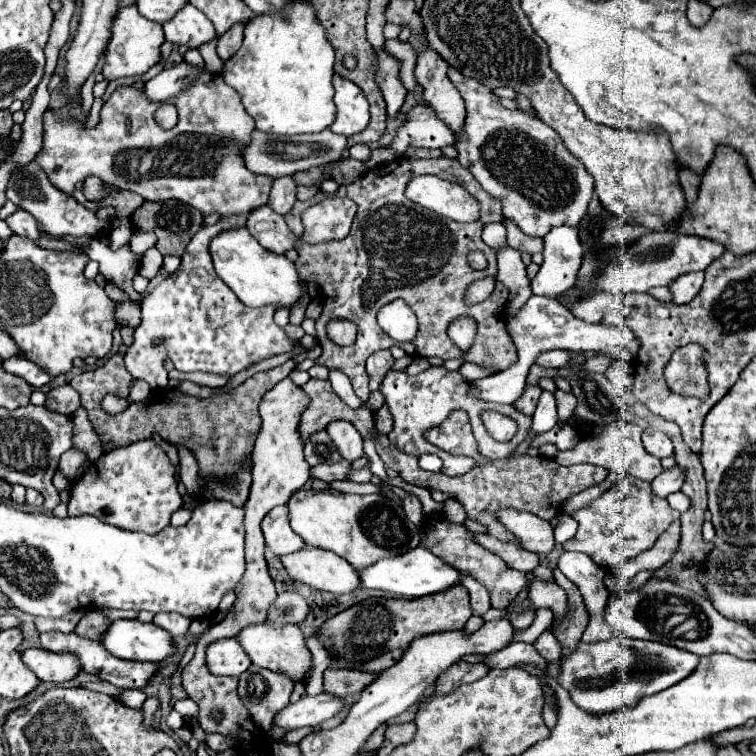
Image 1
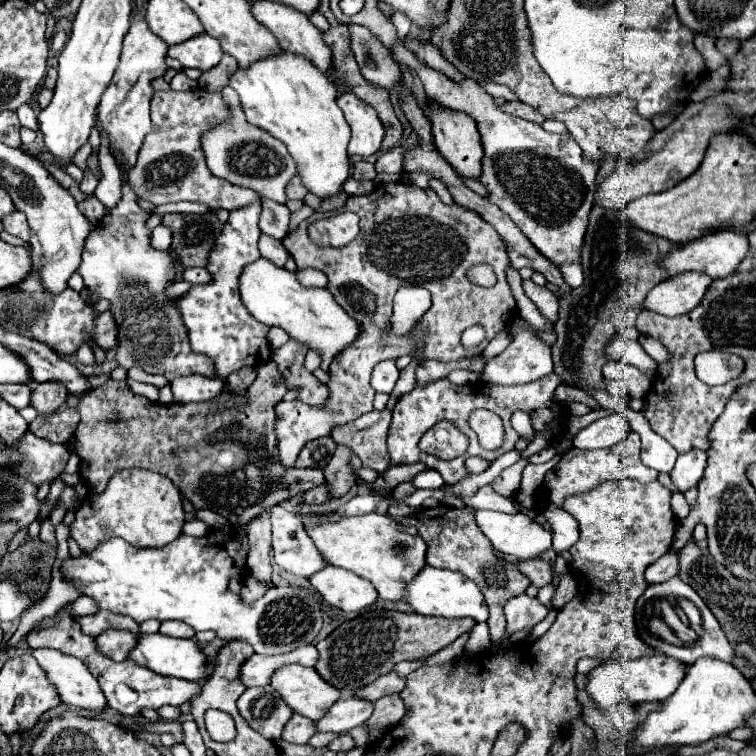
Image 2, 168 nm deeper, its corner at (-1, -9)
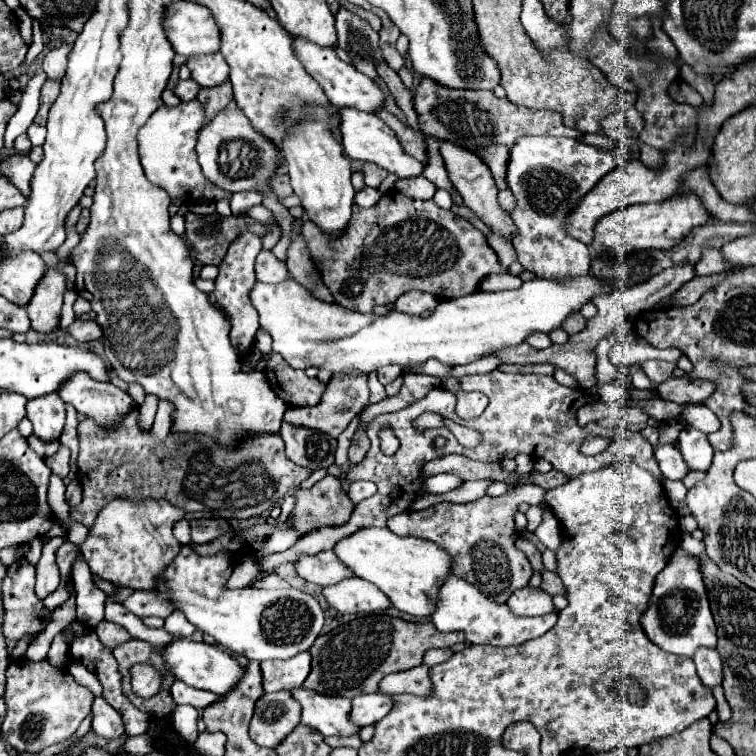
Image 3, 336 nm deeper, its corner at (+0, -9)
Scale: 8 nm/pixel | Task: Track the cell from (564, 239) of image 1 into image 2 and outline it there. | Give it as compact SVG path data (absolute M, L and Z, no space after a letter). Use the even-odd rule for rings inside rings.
M564 262L564 264L560 264L560 272L562 272L562 278L566 280L566 284L570 282L572 288L578 288L584 280L580 262Z

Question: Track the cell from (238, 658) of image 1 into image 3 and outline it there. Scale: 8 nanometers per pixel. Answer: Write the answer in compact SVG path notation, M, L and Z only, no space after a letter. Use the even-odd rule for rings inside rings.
M301 652L289 660L265 660L261 662L265 692L299 688L311 670L311 654Z

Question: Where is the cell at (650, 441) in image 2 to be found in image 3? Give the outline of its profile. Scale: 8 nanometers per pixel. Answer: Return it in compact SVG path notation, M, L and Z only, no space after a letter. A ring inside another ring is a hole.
M657 446L655 460L659 462L659 468L667 480L683 480L689 472L687 462L675 446Z

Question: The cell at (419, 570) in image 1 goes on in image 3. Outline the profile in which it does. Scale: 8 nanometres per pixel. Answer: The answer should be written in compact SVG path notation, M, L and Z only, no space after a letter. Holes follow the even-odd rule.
M451 576L439 590L437 612L431 616L431 620L439 632L463 632L469 644L489 644L497 648L507 648L521 646L551 630L557 622L557 612L535 618L515 616L513 612L509 612L507 604L497 604L485 594L481 594L475 586L469 586L469 582Z

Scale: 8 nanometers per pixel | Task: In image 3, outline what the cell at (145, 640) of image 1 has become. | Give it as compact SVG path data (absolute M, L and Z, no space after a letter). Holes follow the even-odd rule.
M175 640L169 646L165 646L161 650L161 654L167 660L167 664L171 666L177 680L181 680L193 688L199 688L199 690L209 690L209 692L219 694L219 696L229 694L241 682L241 678L245 674L245 668L239 666L239 662L231 654L219 650L217 646L205 644L205 642Z

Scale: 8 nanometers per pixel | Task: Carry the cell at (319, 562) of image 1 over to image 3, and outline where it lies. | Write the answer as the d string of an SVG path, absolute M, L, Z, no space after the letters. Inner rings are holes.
M349 578L341 584L323 588L329 606L340 613L380 613L391 608L391 600L373 584L361 578Z

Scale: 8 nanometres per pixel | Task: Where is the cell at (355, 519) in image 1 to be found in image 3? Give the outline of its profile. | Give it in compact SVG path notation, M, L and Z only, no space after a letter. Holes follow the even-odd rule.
M363 528L341 540L333 552L355 576L375 584L397 610L419 618L429 618L435 612L439 584L451 576L451 556L443 548L421 538L397 536L389 528Z

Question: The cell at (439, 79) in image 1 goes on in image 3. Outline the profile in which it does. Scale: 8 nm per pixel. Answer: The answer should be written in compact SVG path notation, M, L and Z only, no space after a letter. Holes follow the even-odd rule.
M439 144L439 152L445 160L445 166L447 166L447 172L449 172L449 178L451 178L451 184L457 188L457 192L461 194L465 206L469 210L473 210L477 214L479 220L483 220L493 232L497 232L499 236L507 238L509 242L515 238L517 234L517 228L509 216L509 212L505 212L499 202L497 202L497 186L495 186L495 180L491 176L491 172L485 168L485 164L481 164L477 160L477 156L469 154L469 152L463 152L463 148L457 148L455 144Z

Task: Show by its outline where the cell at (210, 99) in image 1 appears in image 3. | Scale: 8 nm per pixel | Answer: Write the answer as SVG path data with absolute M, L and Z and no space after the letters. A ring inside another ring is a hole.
M199 100L191 102L181 102L175 108L163 106L151 114L147 124L139 130L139 156L141 156L141 166L145 170L145 176L159 188L165 188L171 198L181 198L181 200L221 200L221 198L231 198L229 192L209 184L205 180L201 166L197 162L197 132L203 126L203 108Z

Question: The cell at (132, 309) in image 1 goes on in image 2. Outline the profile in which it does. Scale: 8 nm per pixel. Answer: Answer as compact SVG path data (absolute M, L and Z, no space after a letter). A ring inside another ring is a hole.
M102 312L96 320L96 336L94 342L100 348L112 348L118 344L118 324L112 316L112 312Z

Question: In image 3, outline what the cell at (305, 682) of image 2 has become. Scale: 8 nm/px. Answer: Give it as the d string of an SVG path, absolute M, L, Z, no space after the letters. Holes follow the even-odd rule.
M305 688L291 692L295 700L303 706L301 722L315 728L323 736L353 736L359 734L361 726L353 724L349 718L351 700L349 698L331 698Z

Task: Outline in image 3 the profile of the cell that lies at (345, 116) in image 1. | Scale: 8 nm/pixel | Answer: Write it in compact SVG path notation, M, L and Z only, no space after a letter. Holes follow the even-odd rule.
M355 108L341 110L341 138L343 138L341 140L343 152L351 160L373 162L385 168L389 174L395 174L397 178L417 178L423 172L423 164L401 148L397 134L377 116L369 116L367 112L357 112Z

